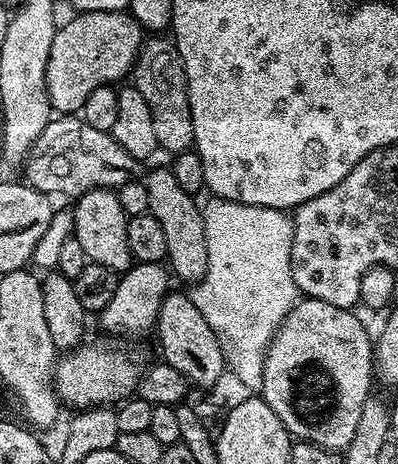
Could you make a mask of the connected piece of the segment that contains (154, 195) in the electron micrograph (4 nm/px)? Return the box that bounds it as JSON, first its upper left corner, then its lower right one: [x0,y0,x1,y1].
[144,166,206,285]

